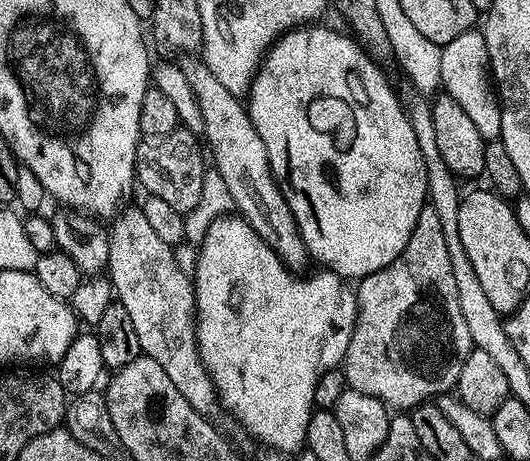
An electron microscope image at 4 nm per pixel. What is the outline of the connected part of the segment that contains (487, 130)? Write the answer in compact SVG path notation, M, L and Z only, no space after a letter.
M470 30L451 38L441 49L441 88L444 95L455 98L459 106L471 118L471 123L483 134L486 142L500 137L503 118L501 102L491 79L489 55L485 33L481 30Z

